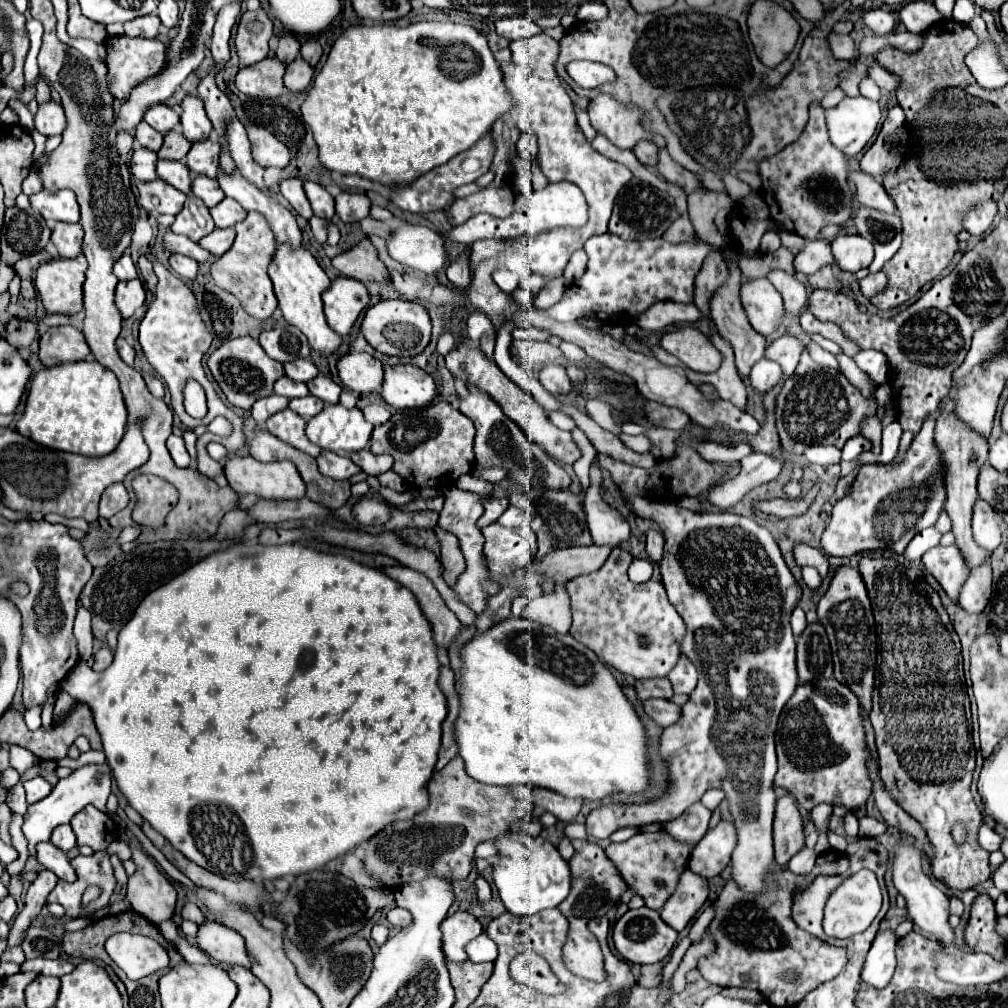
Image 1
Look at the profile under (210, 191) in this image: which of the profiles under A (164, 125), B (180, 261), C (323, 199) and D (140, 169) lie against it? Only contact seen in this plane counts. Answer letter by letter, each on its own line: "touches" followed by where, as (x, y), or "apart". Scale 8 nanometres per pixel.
A: apart
B: apart
C: apart
D: apart

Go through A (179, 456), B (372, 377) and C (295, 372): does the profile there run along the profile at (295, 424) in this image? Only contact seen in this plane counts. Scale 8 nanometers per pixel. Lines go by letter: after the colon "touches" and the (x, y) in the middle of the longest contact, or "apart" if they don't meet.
A: apart
B: apart
C: apart

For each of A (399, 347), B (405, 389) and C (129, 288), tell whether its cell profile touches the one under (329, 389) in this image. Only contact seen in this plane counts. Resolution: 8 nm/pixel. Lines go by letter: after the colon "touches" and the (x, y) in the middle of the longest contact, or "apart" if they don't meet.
A: apart
B: apart
C: apart

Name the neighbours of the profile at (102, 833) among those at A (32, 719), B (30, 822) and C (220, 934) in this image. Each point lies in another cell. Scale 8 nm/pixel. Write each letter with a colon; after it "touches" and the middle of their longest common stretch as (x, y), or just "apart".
A: apart
B: touches (93, 806)
C: apart

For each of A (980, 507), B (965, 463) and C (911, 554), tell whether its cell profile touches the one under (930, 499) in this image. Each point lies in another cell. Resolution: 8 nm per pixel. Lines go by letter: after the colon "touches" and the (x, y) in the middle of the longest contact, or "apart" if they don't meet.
A: apart
B: touches (939, 459)
C: touches (914, 536)

